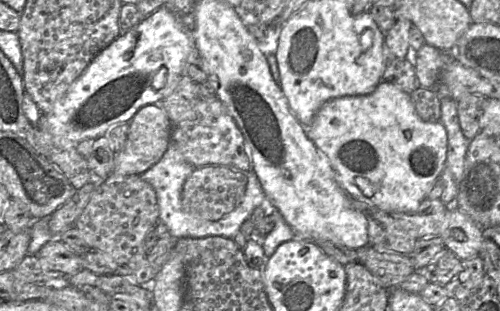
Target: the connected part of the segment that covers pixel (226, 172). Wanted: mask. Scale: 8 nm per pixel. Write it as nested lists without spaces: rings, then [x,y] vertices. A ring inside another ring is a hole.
[[[206,165],[194,168],[186,179],[181,201],[193,216],[205,221],[217,221],[232,212],[243,200],[247,173],[224,165]]]

